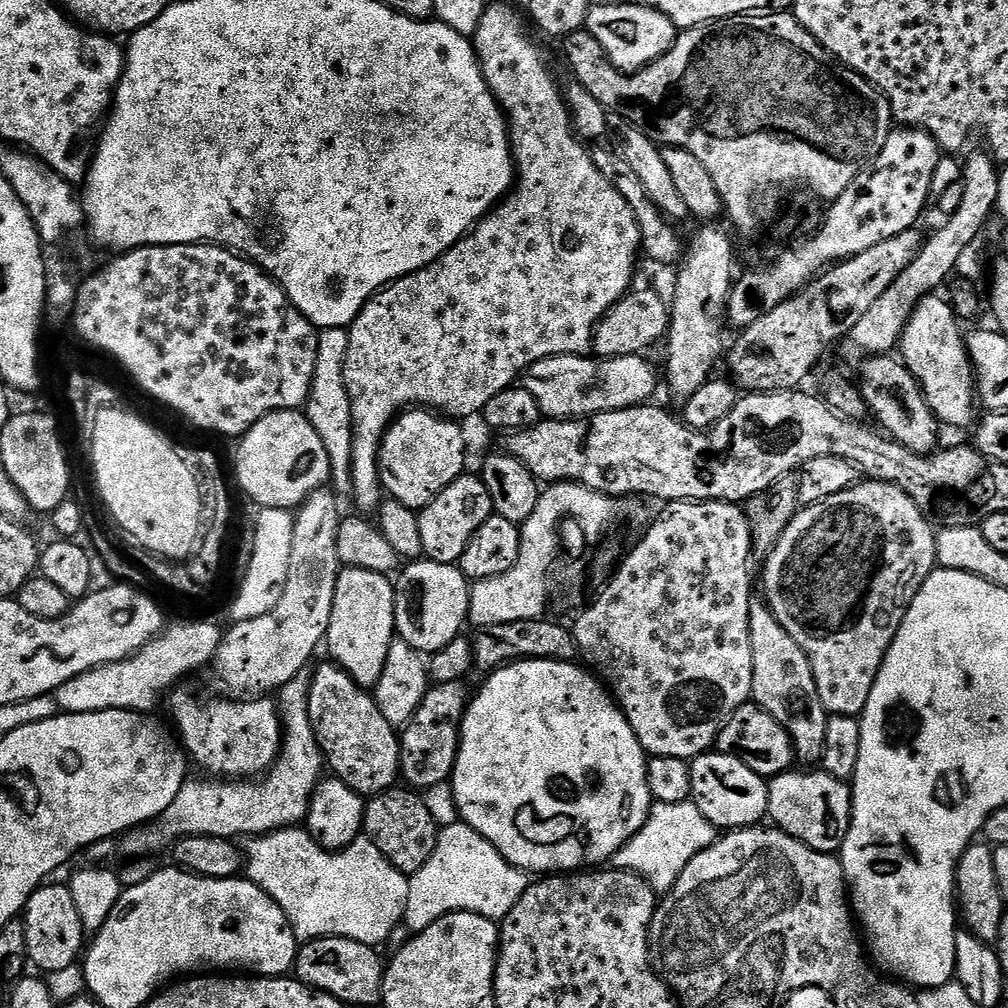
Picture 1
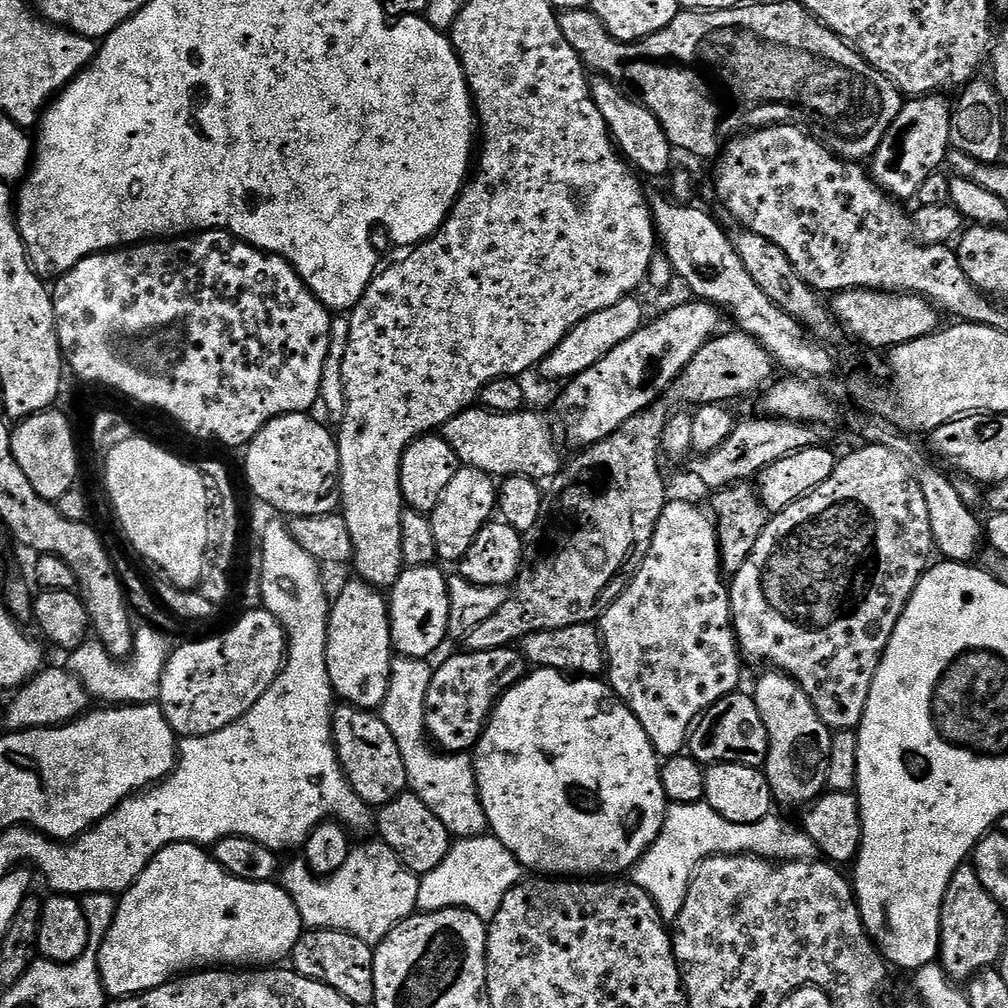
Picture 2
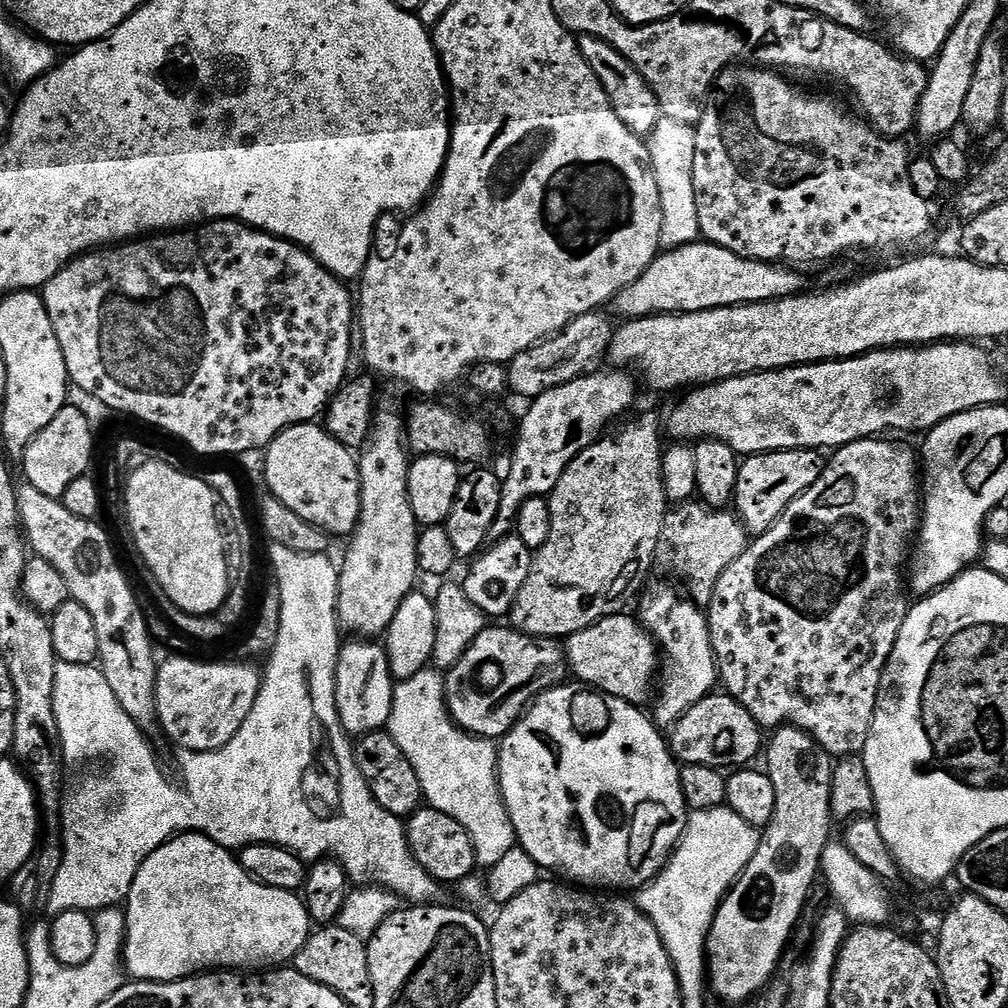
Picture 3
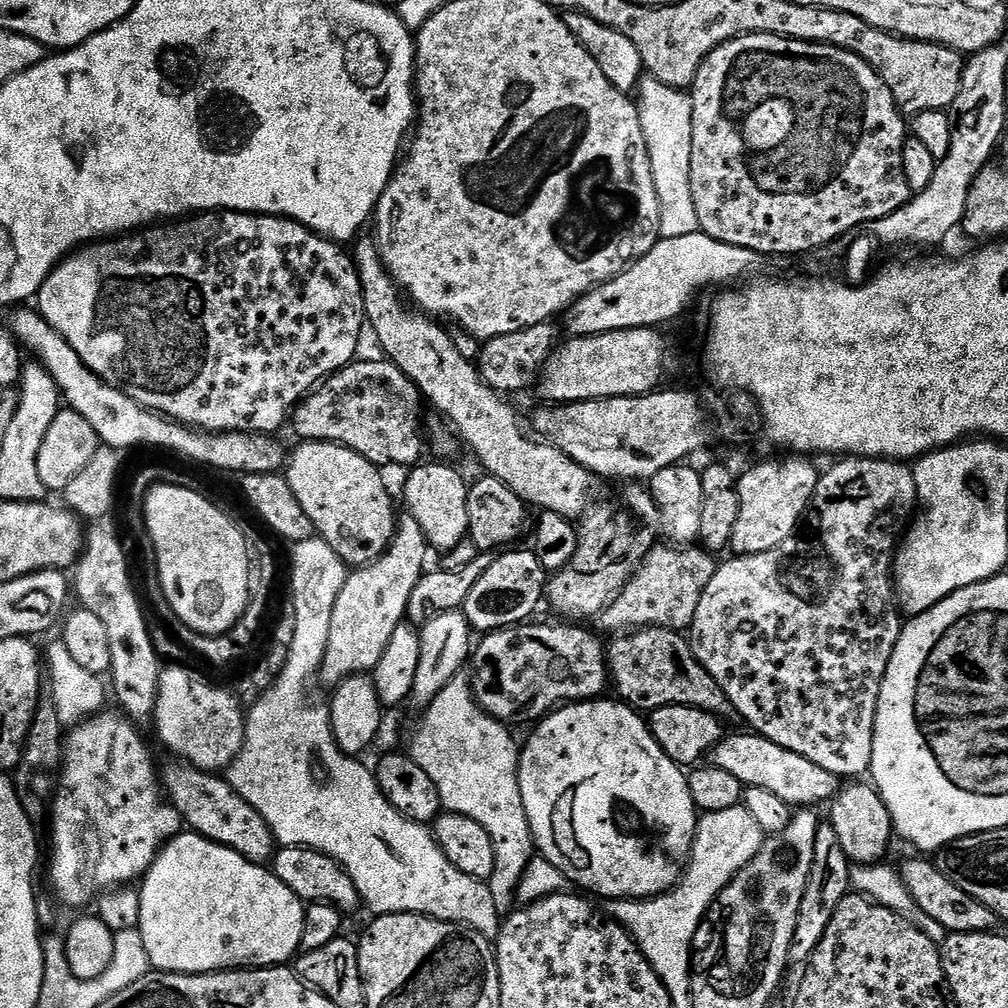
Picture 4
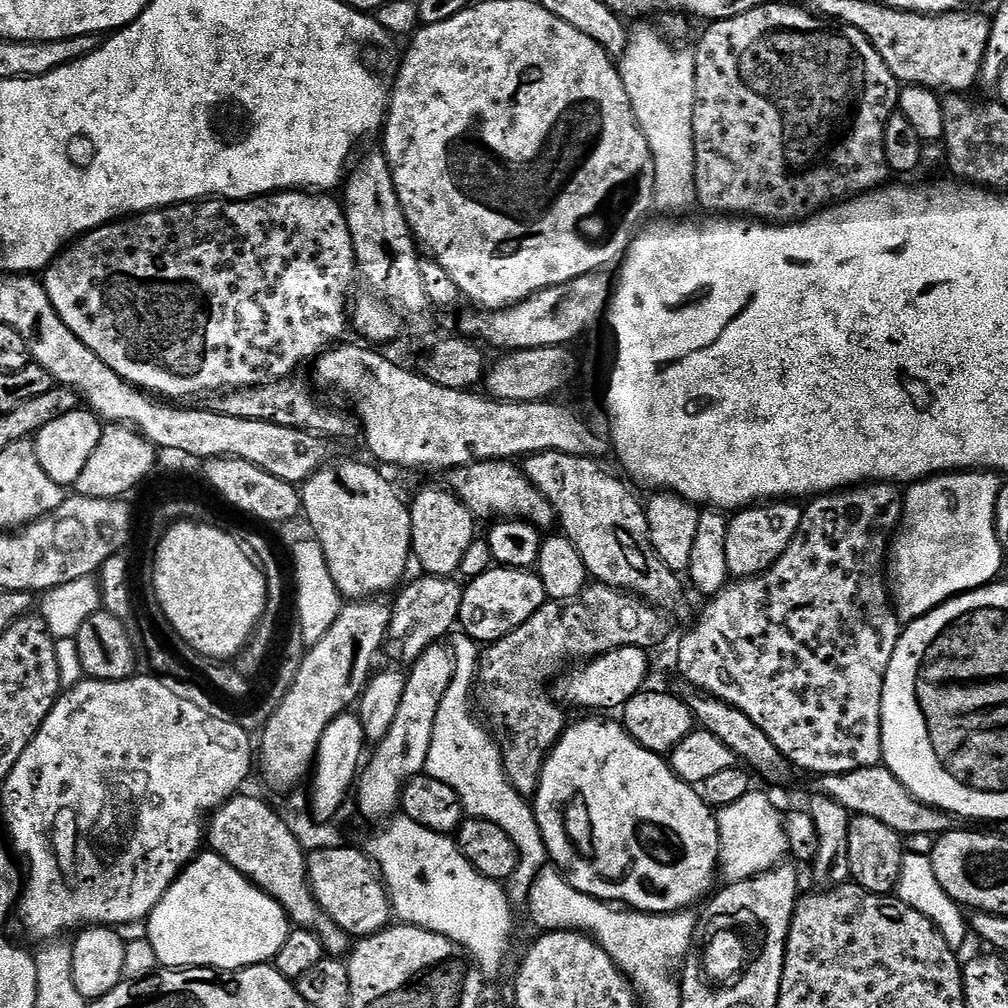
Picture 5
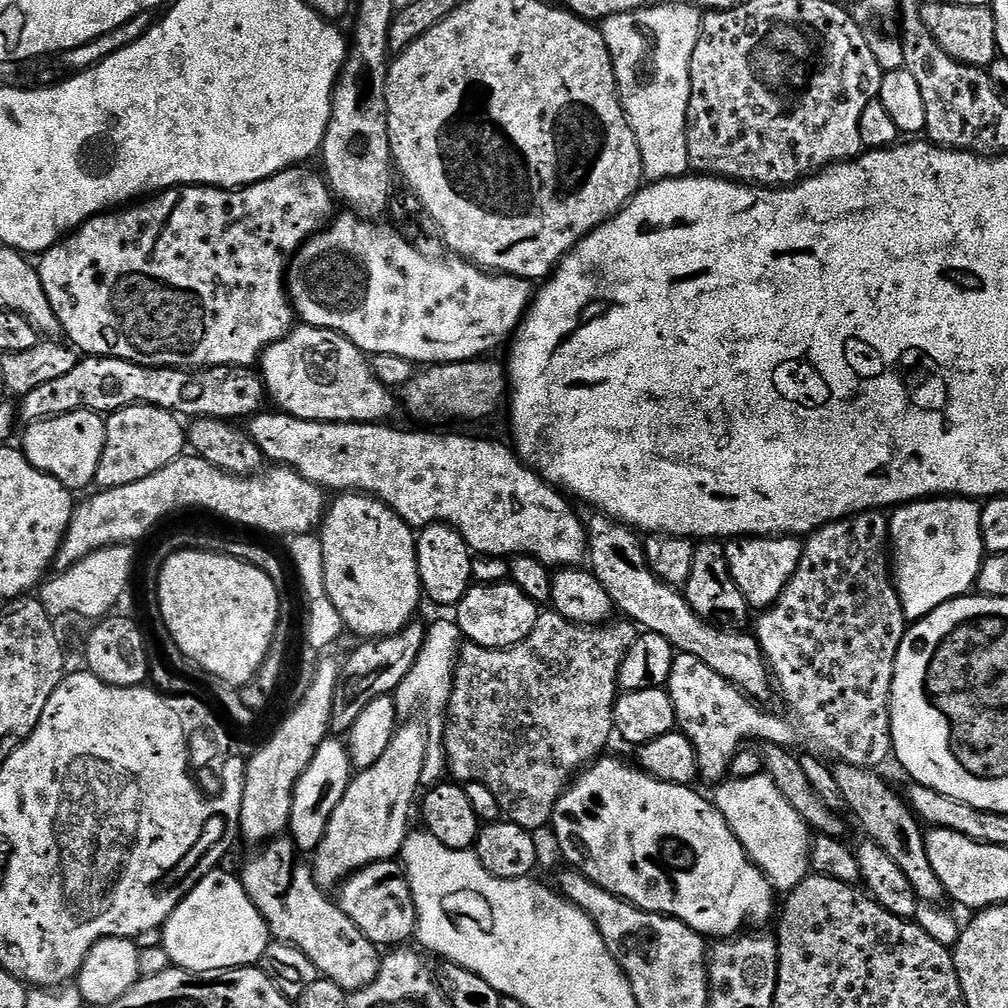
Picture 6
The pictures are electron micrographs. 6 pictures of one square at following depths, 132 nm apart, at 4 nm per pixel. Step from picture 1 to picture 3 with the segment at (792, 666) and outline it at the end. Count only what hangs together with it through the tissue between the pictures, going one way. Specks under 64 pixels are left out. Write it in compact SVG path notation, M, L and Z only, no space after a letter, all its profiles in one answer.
M781 726L771 733L772 741L767 741L768 765L766 771L770 782L774 782L774 814L762 830L760 845L750 858L746 870L728 890L720 903L720 909L708 931L706 945L706 980L716 991L720 1000L728 1004L744 1004L751 996L756 996L772 980L788 943L792 931L808 904L812 883L821 875L820 859L823 848L833 835L834 817L830 806L830 786L832 785L832 765L834 757L819 744L809 732L801 728Z

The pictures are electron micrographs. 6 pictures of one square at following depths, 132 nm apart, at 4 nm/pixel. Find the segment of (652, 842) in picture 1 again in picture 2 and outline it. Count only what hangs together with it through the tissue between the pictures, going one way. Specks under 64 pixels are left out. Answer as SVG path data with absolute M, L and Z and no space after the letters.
M706 802L672 804L668 809L660 837L646 850L646 854L630 869L630 879L656 903L660 919L675 922L686 902L688 887L697 868L712 856L758 856L773 862L792 862L796 851L806 844L799 827L791 828L779 814L762 818L762 822L743 824L730 822Z

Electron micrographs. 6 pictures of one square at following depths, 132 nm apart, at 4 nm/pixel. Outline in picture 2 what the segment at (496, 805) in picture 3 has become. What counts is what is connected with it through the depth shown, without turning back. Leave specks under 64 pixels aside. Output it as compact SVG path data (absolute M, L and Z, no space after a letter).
M397 655L392 661L390 690L386 692L386 702L378 714L386 722L390 734L394 734L398 750L402 750L402 762L406 762L406 778L411 792L422 798L434 814L438 814L438 822L442 822L453 837L482 836L489 827L478 794L473 757L462 752L445 754L434 747L428 735L426 694L430 690L433 671L433 665L427 659L415 660Z

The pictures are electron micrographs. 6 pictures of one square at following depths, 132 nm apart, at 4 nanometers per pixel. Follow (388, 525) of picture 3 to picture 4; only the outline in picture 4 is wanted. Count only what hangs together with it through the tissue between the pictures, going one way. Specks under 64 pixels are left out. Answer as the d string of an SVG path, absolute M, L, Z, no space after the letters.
M404 514L399 517L392 544L380 555L380 559L375 560L373 564L349 571L338 594L338 602L334 602L334 614L330 614L330 638L326 642L326 654L318 673L319 683L335 686L346 678L362 676L375 670L378 658L382 658L394 630L398 630L398 626L405 623L410 594L414 594L414 586L418 586L421 576L426 571L424 563L428 560L428 552L430 553L430 545L422 534L422 528L418 526L418 522L414 522L412 516Z

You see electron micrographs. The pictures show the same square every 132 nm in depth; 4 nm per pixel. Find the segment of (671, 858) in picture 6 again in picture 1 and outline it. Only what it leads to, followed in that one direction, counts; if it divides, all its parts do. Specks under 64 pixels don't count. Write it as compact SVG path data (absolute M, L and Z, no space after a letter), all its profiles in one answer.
M517 660L515 664L495 669L485 680L488 681L481 686L480 693L469 699L464 721L460 723L460 749L450 777L459 819L489 840L513 867L527 874L572 874L577 870L607 865L612 855L622 850L622 846L642 830L654 803L648 785L649 757L620 705L614 702L607 687L587 667L567 660Z

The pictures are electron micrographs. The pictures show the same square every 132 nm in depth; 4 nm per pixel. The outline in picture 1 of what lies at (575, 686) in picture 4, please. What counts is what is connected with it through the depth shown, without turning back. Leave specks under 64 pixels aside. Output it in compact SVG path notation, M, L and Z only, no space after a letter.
M460 682L433 683L412 719L403 725L400 736L400 774L409 789L433 788L451 777L460 749L460 723L464 721L464 711L468 709L470 699L470 692L464 686Z

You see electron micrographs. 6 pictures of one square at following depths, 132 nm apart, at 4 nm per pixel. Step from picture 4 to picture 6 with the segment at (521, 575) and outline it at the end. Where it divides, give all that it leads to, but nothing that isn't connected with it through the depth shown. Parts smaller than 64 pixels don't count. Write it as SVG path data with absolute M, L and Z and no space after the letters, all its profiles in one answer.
M511 582L503 584L473 583L468 593L454 608L454 619L465 641L483 648L512 648L522 643L534 630L541 609L518 586Z

